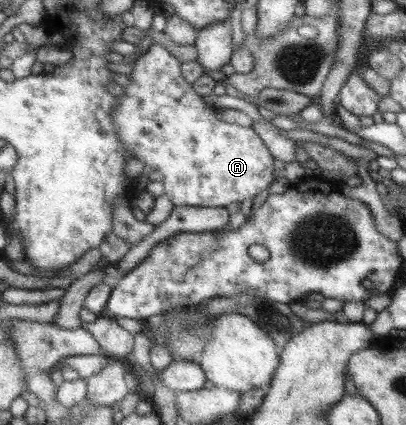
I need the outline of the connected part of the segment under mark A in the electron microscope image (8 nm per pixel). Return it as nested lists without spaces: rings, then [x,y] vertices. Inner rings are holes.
[[[152,42],[145,53],[140,56],[133,64],[131,73],[127,76],[127,85],[123,87],[123,93],[115,99],[115,103],[111,105],[111,122],[115,126],[115,134],[117,134],[117,140],[121,142],[121,146],[129,152],[128,158],[137,158],[141,160],[141,164],[146,166],[149,170],[155,170],[159,172],[163,179],[161,180],[164,188],[164,194],[169,196],[171,204],[175,207],[178,206],[196,206],[196,207],[225,207],[230,202],[241,202],[245,198],[253,198],[256,194],[259,194],[261,190],[269,186],[272,180],[275,178],[275,171],[273,166],[273,156],[269,152],[269,149],[263,144],[263,141],[257,133],[250,127],[243,127],[231,122],[224,122],[217,119],[213,108],[208,107],[201,101],[200,94],[197,94],[192,87],[192,83],[189,83],[183,79],[180,71],[180,63],[167,51],[161,44]]]

